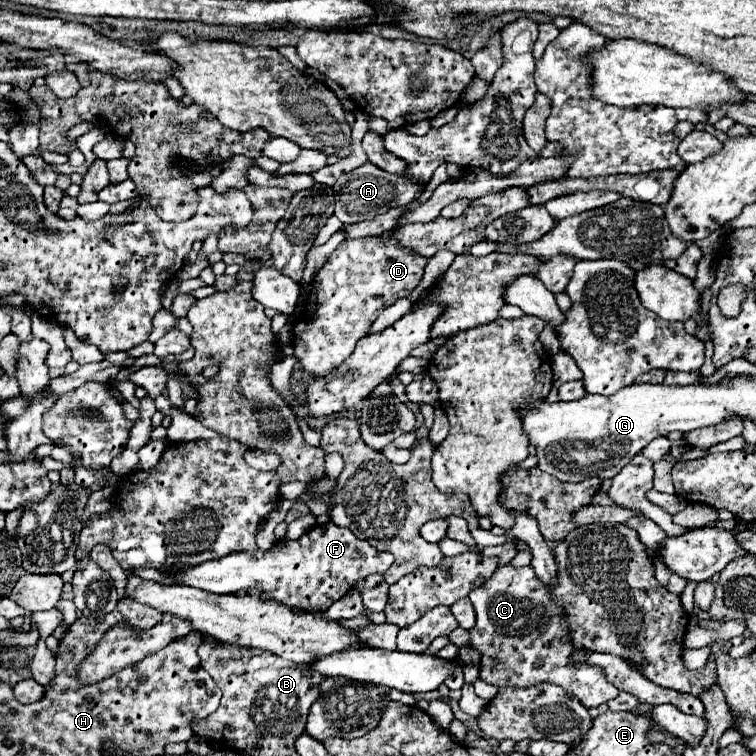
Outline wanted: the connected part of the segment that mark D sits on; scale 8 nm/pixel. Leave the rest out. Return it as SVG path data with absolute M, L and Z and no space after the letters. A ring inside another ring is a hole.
M392 232L344 240L310 284L306 310L294 326L294 356L310 376L324 376L338 368L356 342L368 334L380 312L398 298L408 296L422 280L428 260L398 246Z

